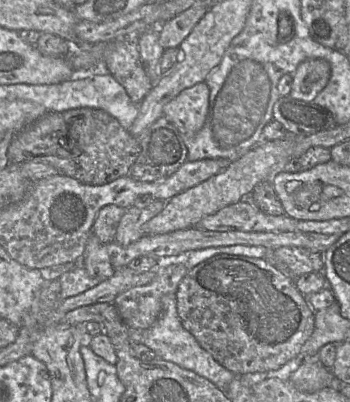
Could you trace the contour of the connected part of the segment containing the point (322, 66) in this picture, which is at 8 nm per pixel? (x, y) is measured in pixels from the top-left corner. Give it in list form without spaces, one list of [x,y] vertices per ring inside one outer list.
[[[307,59],[301,62],[292,74],[293,81],[289,95],[297,100],[313,101],[327,85],[330,75],[330,64],[326,60]]]

